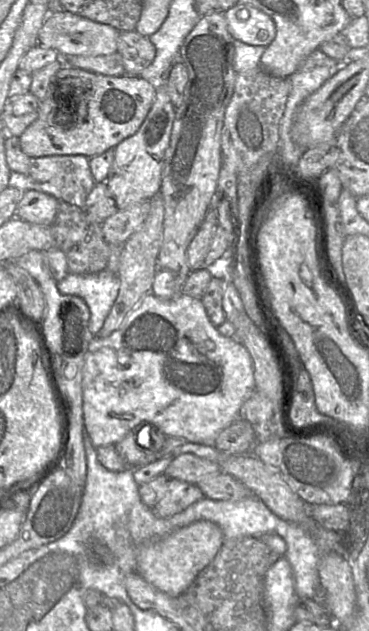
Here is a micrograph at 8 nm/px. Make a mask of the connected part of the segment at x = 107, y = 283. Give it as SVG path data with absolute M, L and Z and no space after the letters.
M107 268L92 274L68 274L57 282L63 295L78 296L84 300L90 311L88 329L97 335L102 328L118 296L120 278Z

